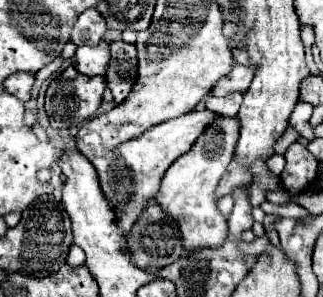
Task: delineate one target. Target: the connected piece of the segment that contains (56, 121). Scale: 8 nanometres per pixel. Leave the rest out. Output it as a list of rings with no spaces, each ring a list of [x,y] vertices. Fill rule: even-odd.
[[[68,66],[58,78],[54,78],[46,90],[46,114],[52,128],[68,128],[70,124],[80,124],[94,116],[102,102],[102,92],[106,88],[106,80],[96,76],[82,76],[74,66]]]

